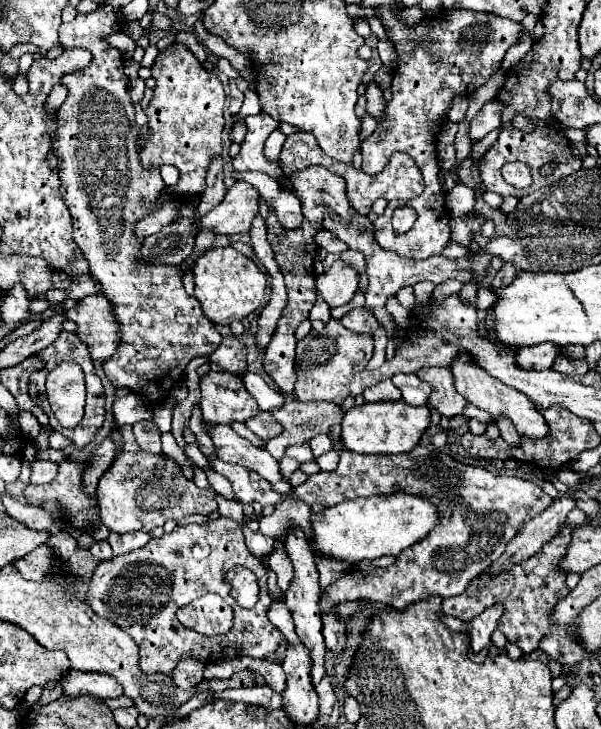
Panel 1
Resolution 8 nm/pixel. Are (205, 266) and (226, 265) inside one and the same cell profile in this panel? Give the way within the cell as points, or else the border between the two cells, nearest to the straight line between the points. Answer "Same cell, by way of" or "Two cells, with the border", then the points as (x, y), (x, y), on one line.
Same cell, by way of (215, 264)

